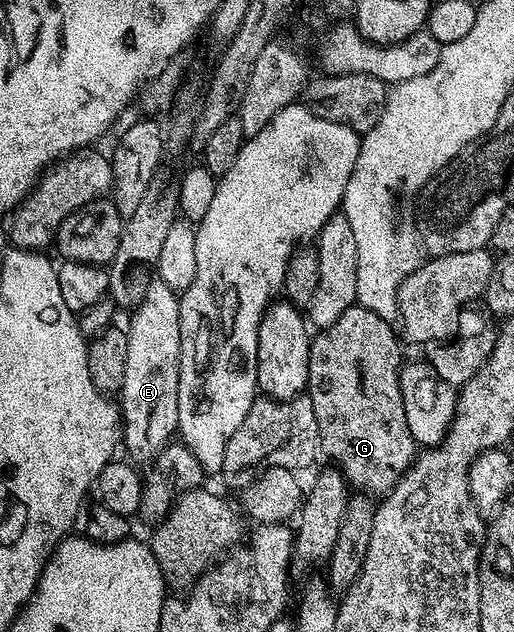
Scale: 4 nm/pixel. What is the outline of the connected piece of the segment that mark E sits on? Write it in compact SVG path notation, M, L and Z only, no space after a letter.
M155 280L147 288L147 296L136 310L127 325L127 369L123 375L123 384L119 391L119 409L123 427L123 446L129 449L128 457L134 463L149 464L158 453L171 442L177 434L179 424L179 360L181 359L181 333L179 332L178 295L167 284Z

